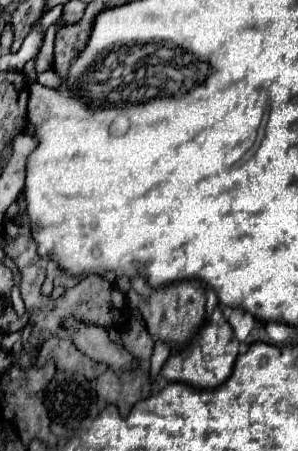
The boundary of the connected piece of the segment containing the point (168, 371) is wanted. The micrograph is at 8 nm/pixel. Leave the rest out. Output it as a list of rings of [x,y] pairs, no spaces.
[[[216,307],[212,319],[206,321],[206,325],[200,329],[198,337],[192,341],[192,345],[186,347],[182,353],[174,353],[164,363],[164,367],[158,375],[158,381],[162,387],[166,387],[170,383],[186,383],[196,389],[216,389],[216,387],[224,385],[228,381],[228,377],[232,375],[234,363],[238,359],[238,347],[240,347],[240,341],[236,339],[234,329],[224,319],[220,307]]]

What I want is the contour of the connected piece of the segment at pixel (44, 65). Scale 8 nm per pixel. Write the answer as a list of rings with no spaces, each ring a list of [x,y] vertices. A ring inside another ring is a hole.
[[[59,22],[52,24],[44,34],[42,47],[37,55],[35,70],[41,73],[50,69],[53,63],[54,40]]]

